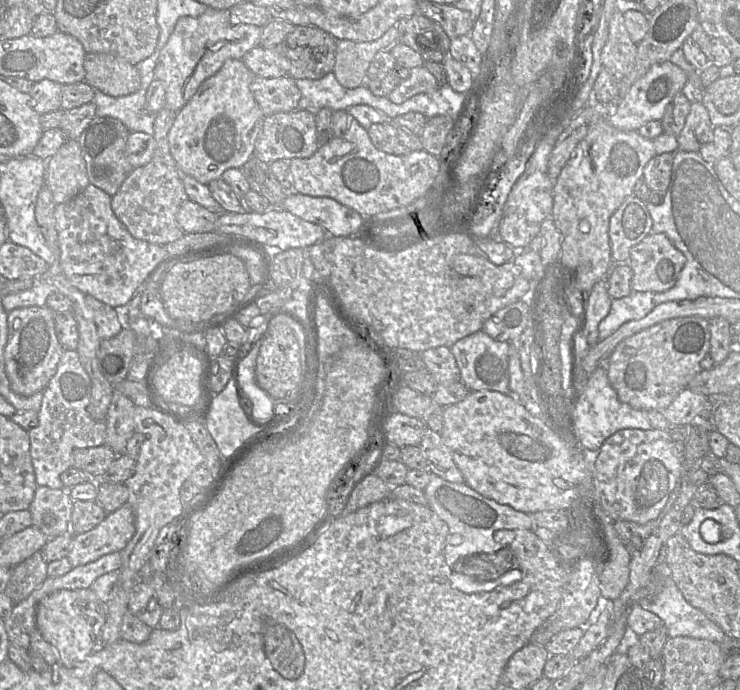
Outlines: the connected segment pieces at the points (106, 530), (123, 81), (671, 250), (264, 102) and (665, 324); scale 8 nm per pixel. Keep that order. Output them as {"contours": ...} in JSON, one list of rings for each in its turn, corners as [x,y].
{"contours":[[[[126,502],[96,527],[75,534],[68,559],[73,568],[94,562],[103,555],[122,551],[135,534],[135,515]]],[[[86,53],[84,68],[84,81],[109,96],[126,96],[141,85],[136,65],[112,54]]],[[[650,233],[631,248],[628,263],[632,269],[630,286],[633,291],[661,293],[676,284],[686,257],[664,233]]],[[[288,75],[278,78],[255,77],[250,90],[265,117],[296,110],[301,98],[296,81]]],[[[668,319],[621,341],[608,358],[608,379],[621,402],[638,410],[664,410],[702,370],[701,361],[710,348],[708,319]]]]}

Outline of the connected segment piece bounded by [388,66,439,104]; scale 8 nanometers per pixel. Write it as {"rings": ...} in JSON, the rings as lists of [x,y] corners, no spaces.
{"rings":[[[424,67],[410,69],[409,76],[388,95],[394,104],[401,104],[414,95],[430,93],[439,87],[436,78]]]}

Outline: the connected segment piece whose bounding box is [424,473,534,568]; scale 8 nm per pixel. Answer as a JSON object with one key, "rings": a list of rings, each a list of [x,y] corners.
{"rings":[[[431,473],[430,482],[424,489],[424,493],[428,506],[449,527],[444,556],[447,564],[452,568],[460,568],[460,563],[470,559],[470,555],[476,552],[487,553],[488,556],[485,558],[495,557],[498,550],[502,548],[502,545],[494,539],[494,533],[498,530],[534,529],[531,514],[486,498],[465,483],[451,483]]]}

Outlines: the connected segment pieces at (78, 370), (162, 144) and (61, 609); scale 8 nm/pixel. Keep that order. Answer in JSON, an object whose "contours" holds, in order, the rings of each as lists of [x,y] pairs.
{"contours":[[[[77,350],[64,351],[56,374],[44,390],[38,425],[28,431],[37,486],[64,488],[61,474],[73,467],[73,451],[106,444],[106,421],[96,421],[88,412],[90,394],[91,381]]],[[[168,107],[162,108],[156,114],[153,158],[147,164],[134,168],[117,193],[111,197],[111,208],[114,214],[134,238],[162,246],[178,240],[185,233],[178,224],[176,215],[188,196],[168,144],[168,133],[176,114],[177,112]]],[[[91,588],[63,589],[45,596],[37,604],[35,622],[43,638],[54,647],[59,664],[72,669],[98,650],[106,618],[107,605]]]]}

